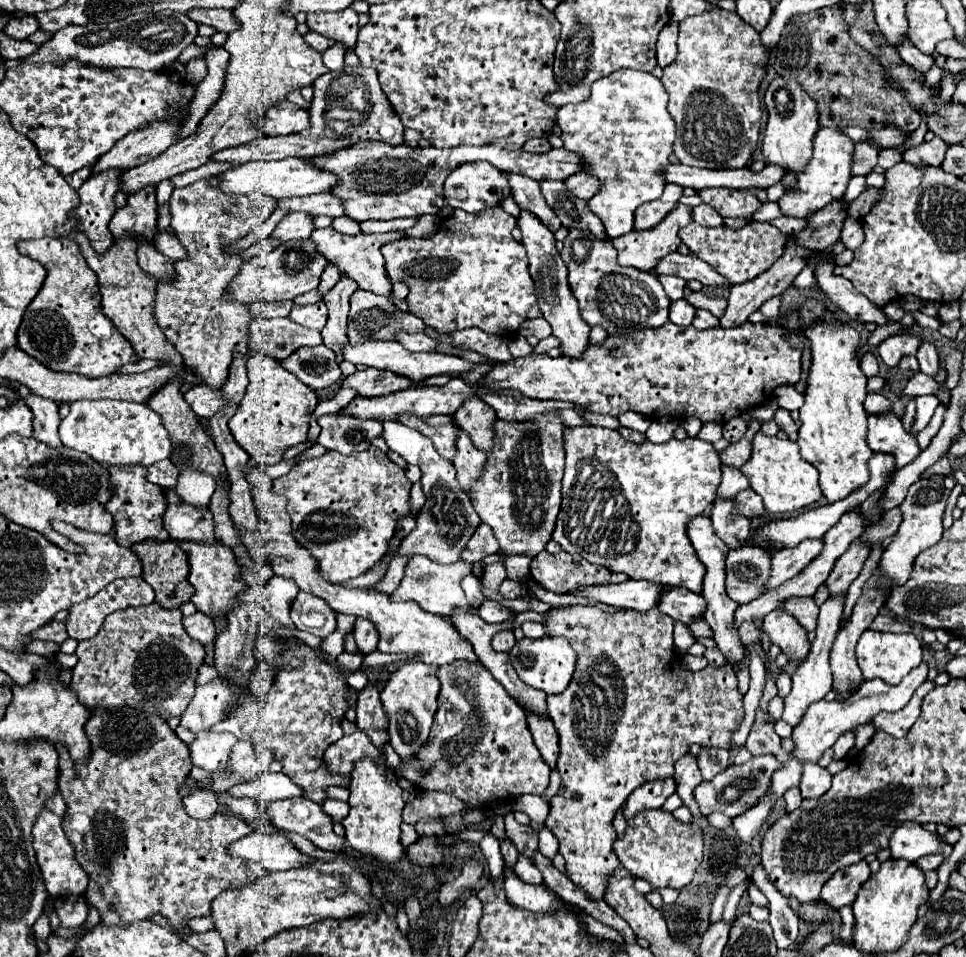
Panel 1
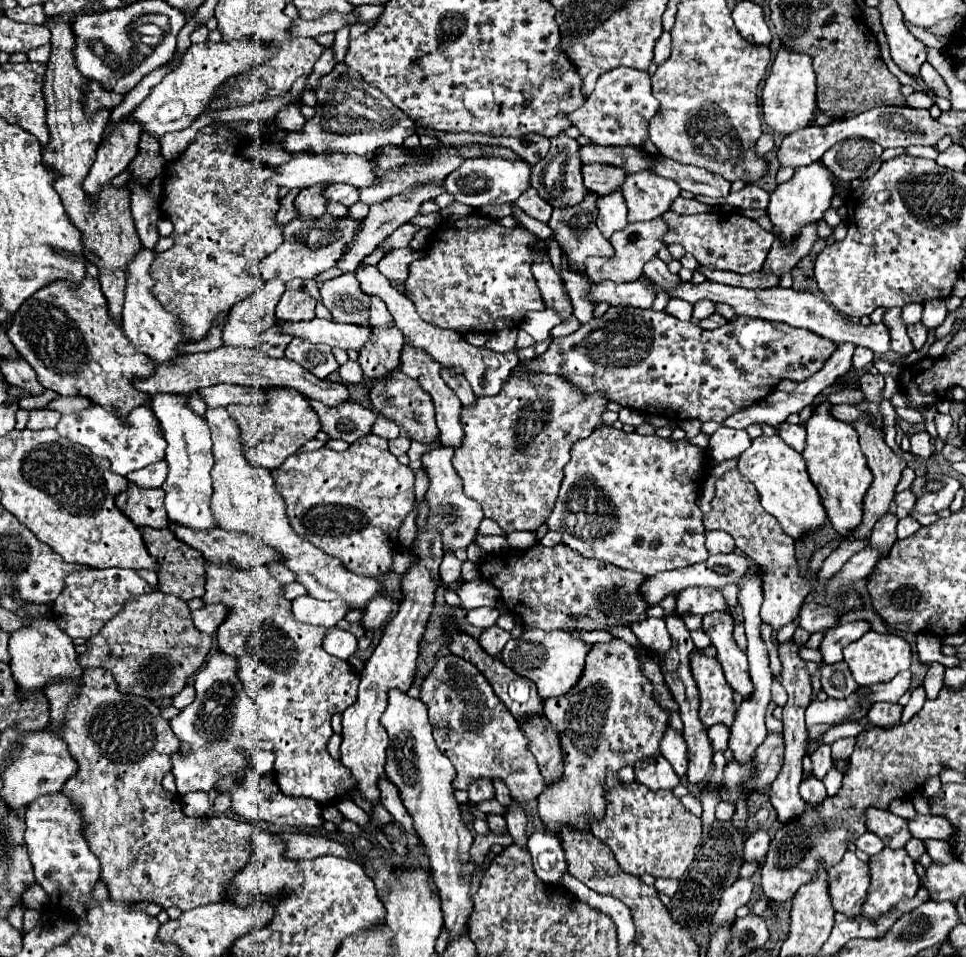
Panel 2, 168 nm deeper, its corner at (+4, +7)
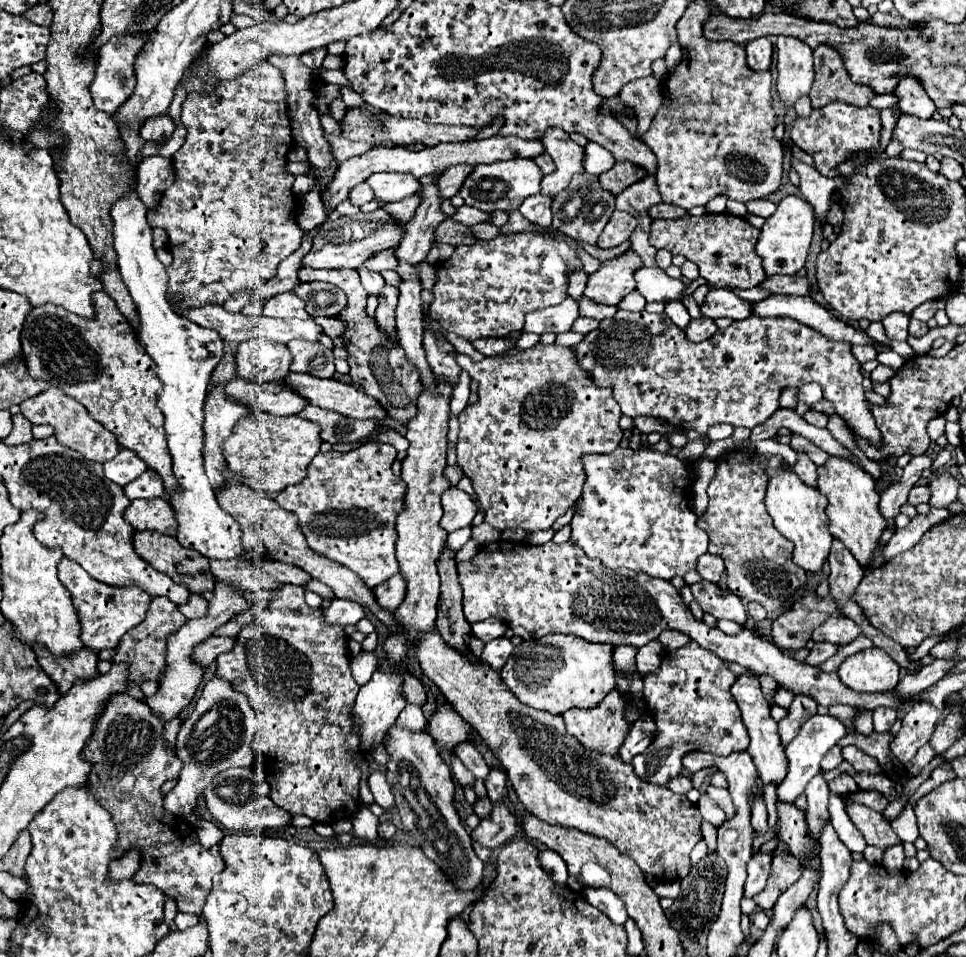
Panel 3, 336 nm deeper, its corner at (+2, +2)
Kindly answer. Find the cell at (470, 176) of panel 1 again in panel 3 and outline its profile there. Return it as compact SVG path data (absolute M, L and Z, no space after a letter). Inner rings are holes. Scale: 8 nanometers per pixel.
M518 158L518 160L506 160L506 162L494 162L488 166L478 166L472 170L472 174L464 180L460 186L460 196L468 206L474 206L482 212L494 212L494 210L518 210L522 200L526 196L540 192L540 180L542 180L540 168L530 158Z

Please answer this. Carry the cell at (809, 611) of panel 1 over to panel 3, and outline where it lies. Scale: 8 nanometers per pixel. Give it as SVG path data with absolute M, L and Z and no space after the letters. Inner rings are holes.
M842 614L828 616L812 634L814 642L834 642L834 644L848 644L856 636L860 636L860 628Z

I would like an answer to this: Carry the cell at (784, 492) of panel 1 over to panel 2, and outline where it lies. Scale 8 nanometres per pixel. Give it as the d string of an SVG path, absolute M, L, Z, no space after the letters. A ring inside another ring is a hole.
M778 435L756 437L752 445L740 455L738 469L756 485L762 507L772 517L776 517L784 533L788 533L792 539L802 541L826 523L826 511L822 507L816 487L808 477L804 457L792 451L792 447L788 447Z

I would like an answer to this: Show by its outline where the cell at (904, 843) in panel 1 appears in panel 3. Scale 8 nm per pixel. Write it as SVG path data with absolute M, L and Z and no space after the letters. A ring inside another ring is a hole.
M850 804L846 806L846 812L868 844L878 846L882 850L902 844L902 840L894 834L890 822L880 812L874 812L872 808L862 804Z

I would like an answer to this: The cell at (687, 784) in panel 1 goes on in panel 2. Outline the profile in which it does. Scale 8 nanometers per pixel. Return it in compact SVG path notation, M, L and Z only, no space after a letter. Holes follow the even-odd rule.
M672 727L664 733L662 745L660 745L660 753L664 759L670 761L670 765L674 767L674 771L678 773L678 777L686 777L686 767L688 767L688 759L686 759L686 741L680 733L676 733Z

